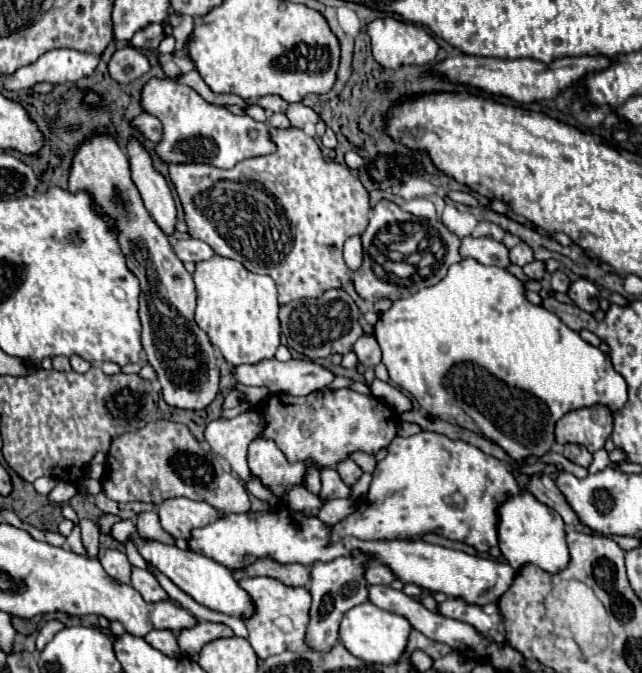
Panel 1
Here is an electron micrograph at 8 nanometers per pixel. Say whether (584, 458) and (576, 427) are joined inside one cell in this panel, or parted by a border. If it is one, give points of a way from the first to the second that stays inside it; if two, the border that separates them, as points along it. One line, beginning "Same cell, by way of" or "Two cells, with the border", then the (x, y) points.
Two cells, with the border (562, 446), (567, 443), (576, 443), (579, 445), (583, 445), (583, 447), (586, 447), (592, 454)

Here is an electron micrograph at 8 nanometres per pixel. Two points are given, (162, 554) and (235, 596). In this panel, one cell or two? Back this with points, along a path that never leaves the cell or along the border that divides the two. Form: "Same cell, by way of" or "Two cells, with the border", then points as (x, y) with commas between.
Same cell, by way of (189, 564), (203, 584)

